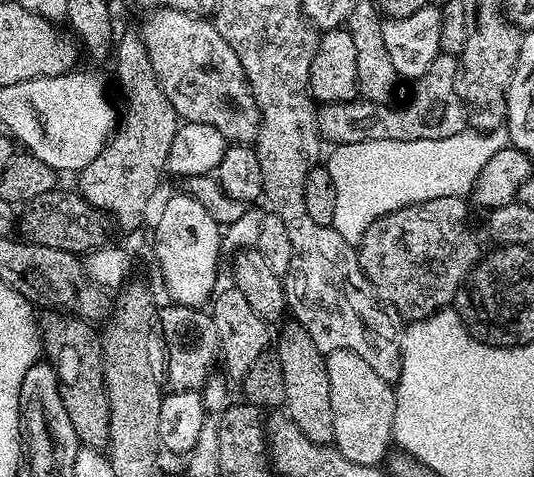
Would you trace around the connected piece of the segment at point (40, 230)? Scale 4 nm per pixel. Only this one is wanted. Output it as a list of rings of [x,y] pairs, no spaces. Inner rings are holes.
[[[56,188],[37,196],[26,207],[27,210],[18,215],[17,230],[28,242],[36,242],[39,246],[48,246],[58,250],[68,250],[71,254],[86,255],[92,250],[106,247],[108,215],[90,206],[82,194],[74,189]]]

